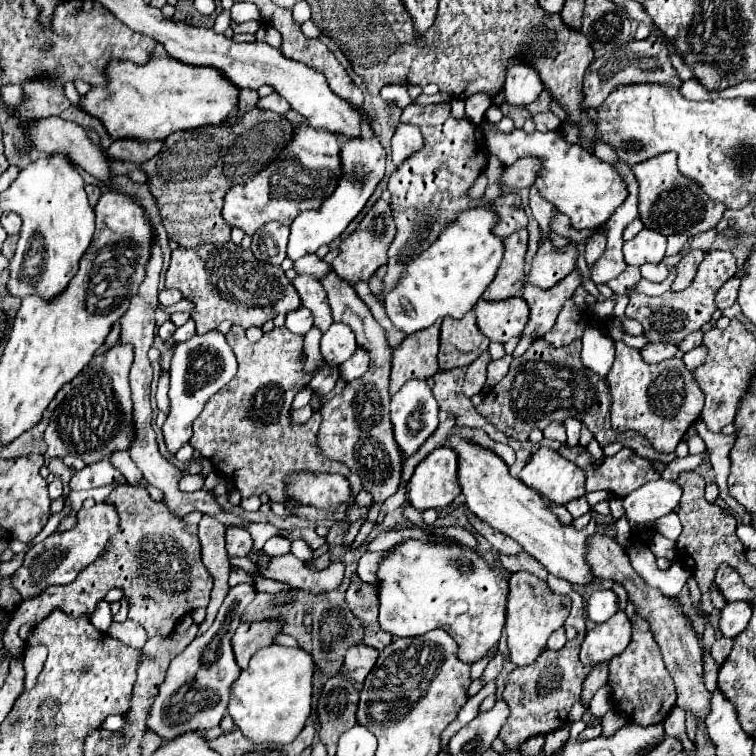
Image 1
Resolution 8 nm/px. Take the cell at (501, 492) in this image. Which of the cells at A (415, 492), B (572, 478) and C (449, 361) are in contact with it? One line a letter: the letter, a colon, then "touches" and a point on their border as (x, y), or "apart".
A: touches (457, 465)
B: touches (533, 488)
C: apart

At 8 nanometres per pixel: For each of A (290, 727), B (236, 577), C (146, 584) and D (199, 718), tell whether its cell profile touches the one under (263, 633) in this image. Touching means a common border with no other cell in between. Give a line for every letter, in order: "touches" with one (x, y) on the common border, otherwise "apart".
A: touches (256, 653)
B: apart
C: apart
D: touches (232, 647)

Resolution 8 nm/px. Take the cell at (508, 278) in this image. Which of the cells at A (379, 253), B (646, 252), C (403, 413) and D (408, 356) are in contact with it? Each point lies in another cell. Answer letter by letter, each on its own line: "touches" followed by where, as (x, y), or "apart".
A: apart
B: apart
C: apart
D: apart

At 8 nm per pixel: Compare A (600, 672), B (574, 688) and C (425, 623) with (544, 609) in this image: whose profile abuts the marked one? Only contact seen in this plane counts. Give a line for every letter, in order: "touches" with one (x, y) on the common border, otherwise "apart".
A: apart
B: touches (534, 661)
C: touches (506, 601)

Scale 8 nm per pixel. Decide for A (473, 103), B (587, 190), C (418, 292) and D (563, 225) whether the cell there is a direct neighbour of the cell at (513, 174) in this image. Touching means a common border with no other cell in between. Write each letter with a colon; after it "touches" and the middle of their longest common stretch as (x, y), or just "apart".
A: apart
B: touches (528, 156)
C: touches (499, 178)
D: apart

